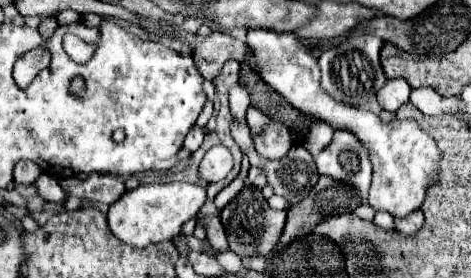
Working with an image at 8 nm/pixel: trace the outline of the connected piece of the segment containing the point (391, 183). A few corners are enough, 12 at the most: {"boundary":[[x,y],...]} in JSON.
{"boundary":[[249,29],[259,75],[295,109],[371,151],[369,205],[407,217],[437,175],[415,121],[331,99],[293,33]]}

